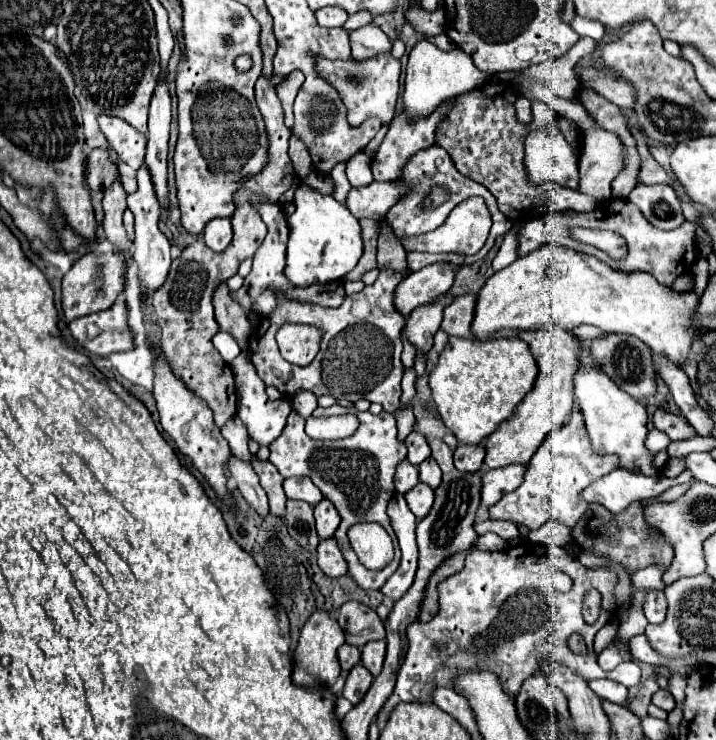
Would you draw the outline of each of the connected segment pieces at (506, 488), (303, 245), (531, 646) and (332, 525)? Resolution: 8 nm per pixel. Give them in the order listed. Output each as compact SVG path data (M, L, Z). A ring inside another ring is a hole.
M508 465L504 469L488 469L482 473L482 489L480 489L480 507L490 509L490 505L498 503L502 495L520 487L526 467Z
M300 185L294 195L296 211L288 217L290 239L286 257L286 277L294 285L330 283L342 279L350 273L358 259L362 257L362 227L358 219L330 195L320 195L316 191Z
M514 545L504 551L486 553L470 551L466 555L466 567L440 583L440 613L434 621L412 623L408 627L410 649L400 667L396 689L378 713L378 723L388 721L388 713L400 701L432 701L434 687L450 687L450 679L456 673L470 671L492 671L500 677L504 689L512 695L518 693L522 681L532 673L540 671L538 661L546 659L550 649L554 657L568 665L574 673L588 679L612 679L624 687L634 687L640 683L640 667L630 661L622 663L610 673L606 673L596 663L596 653L592 649L594 635L612 619L616 613L614 587L618 577L612 569L590 569L584 567L576 557L568 555L562 547L548 545ZM566 573L572 579L570 591L560 591L554 587L554 575ZM590 589L602 593L602 611L594 625L586 625L582 619L582 601ZM580 633L588 645L586 655L574 655L568 649L568 637ZM434 643L442 643L444 649L434 649Z
M322 499L314 507L314 517L316 517L316 529L318 529L320 539L332 539L340 523L340 515L336 513L334 505L328 499Z

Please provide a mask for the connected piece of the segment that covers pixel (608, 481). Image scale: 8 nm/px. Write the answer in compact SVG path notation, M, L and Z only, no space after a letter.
M614 469L608 475L594 481L588 489L584 489L582 497L588 503L600 503L610 513L622 513L622 509L630 507L638 499L658 497L670 487L687 483L693 478L690 471L685 470L676 478L656 475L646 477L638 473L630 473L628 469Z

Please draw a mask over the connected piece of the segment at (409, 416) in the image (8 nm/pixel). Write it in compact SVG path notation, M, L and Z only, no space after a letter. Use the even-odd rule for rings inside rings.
M414 405L396 409L396 411L394 411L394 417L396 417L396 425L398 425L398 439L404 441L406 435L414 431L414 423L416 423L416 417L414 417Z

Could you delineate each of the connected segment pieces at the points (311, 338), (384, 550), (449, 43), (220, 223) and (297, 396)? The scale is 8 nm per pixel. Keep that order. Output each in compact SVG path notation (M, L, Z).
M284 323L278 329L276 335L278 349L282 357L294 365L306 367L310 361L316 357L320 349L320 339L322 331L318 327L310 325L294 325L294 323Z
M358 523L348 531L352 549L368 569L382 569L394 557L394 545L386 529L378 523Z
M446 33L436 36L426 36L426 38L443 51L450 51L455 48L453 41L447 36Z
M228 217L212 219L204 229L204 243L212 251L224 251L232 241L232 223Z
M302 391L302 393L294 393L290 403L292 403L294 409L298 409L298 413L300 413L304 419L310 417L310 415L312 415L312 409L318 407L318 403L316 403L316 395L314 395L314 393L306 393L306 391Z

